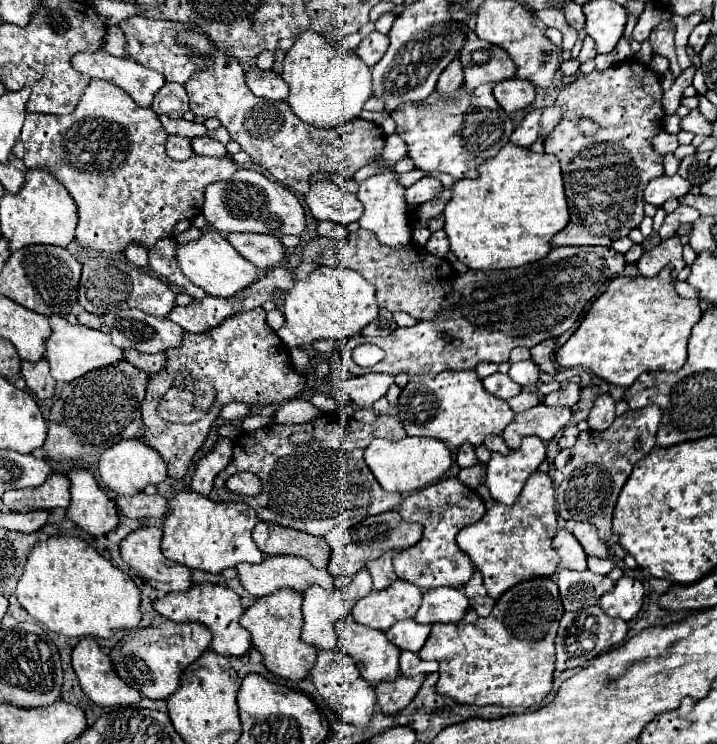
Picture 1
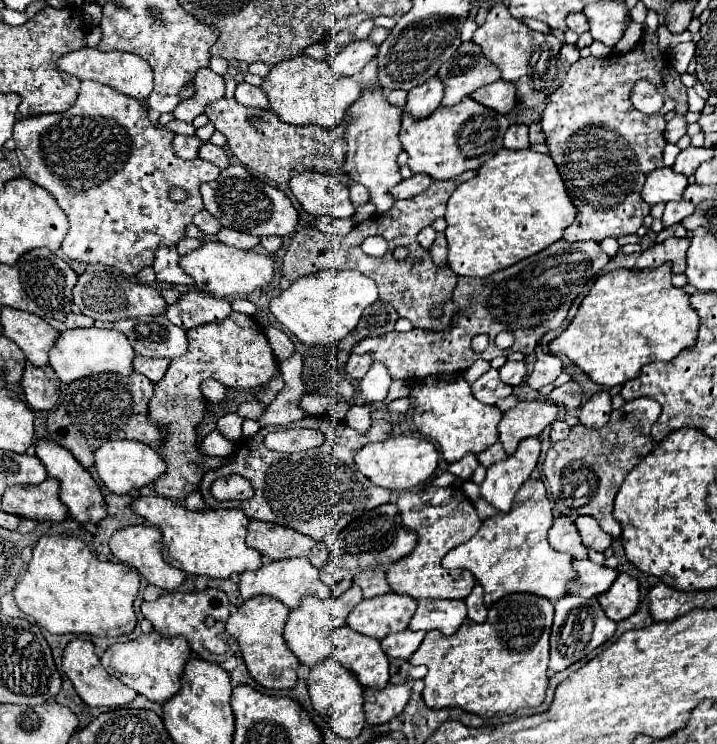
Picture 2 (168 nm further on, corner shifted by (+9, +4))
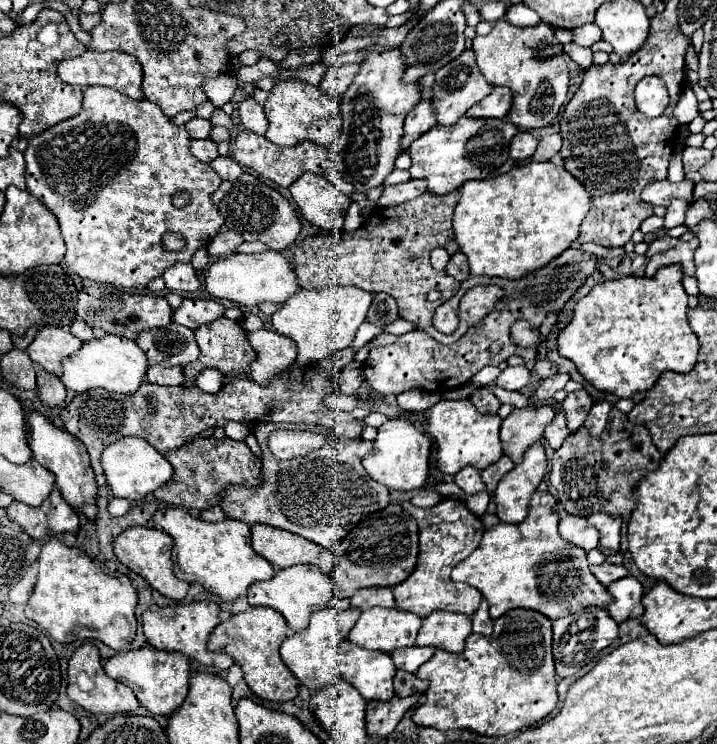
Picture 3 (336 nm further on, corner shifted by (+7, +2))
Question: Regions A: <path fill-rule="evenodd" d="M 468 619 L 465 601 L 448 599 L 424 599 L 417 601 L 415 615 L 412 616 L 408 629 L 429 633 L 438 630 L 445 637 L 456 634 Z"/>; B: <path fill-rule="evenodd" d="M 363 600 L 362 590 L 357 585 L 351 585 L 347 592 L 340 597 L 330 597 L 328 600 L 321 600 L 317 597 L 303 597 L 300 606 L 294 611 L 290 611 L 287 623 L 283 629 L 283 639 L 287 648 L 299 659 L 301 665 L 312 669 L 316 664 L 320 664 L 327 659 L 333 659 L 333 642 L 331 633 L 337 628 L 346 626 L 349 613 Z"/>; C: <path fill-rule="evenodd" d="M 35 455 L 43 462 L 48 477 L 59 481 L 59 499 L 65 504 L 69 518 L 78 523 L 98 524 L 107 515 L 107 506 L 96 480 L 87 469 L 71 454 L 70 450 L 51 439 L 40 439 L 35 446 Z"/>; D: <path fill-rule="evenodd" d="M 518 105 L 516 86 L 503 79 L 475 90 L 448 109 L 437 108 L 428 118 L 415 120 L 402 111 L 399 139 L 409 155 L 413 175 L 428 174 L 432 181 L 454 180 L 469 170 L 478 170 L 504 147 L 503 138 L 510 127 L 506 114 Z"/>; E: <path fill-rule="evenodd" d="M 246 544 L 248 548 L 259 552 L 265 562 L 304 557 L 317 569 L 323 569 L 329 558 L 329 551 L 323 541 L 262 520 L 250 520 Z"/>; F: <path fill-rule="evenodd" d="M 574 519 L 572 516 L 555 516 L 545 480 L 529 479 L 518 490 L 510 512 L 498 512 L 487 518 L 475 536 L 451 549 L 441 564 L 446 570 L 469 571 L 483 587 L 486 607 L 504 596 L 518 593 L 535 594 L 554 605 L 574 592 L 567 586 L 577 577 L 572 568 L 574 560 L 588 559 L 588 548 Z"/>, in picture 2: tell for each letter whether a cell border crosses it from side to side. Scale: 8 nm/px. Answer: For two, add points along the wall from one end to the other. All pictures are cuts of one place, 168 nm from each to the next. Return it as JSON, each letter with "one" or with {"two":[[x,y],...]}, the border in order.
{"A":"one","B":"one","C":"one","D":{"two":[[471,96],[478,103],[505,115]]},"E":"one","F":{"two":[[555,516],[547,532],[548,542],[554,549],[567,551],[574,559]]}}

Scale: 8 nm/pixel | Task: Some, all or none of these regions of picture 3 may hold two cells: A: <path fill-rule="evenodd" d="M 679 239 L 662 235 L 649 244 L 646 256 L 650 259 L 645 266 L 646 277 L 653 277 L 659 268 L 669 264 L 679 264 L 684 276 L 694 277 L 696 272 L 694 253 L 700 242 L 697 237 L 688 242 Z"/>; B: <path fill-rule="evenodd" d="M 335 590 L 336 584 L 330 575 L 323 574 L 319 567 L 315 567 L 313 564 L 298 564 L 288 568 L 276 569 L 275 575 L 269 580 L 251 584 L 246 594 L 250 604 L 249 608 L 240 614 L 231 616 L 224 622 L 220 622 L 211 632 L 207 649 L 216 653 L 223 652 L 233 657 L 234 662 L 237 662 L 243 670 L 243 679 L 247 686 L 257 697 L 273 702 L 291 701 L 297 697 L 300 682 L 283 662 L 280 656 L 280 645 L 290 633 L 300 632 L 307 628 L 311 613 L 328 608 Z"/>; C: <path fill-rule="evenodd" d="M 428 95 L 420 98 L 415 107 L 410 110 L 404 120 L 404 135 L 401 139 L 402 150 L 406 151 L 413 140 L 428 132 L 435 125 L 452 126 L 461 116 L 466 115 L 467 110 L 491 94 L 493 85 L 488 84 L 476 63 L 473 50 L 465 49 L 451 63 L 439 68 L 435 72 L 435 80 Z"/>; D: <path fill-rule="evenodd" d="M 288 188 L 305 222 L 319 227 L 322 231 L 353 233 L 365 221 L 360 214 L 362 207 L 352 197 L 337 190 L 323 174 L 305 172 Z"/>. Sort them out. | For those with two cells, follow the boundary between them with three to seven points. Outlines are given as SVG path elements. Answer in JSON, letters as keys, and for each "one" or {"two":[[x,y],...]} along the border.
{"A":{"two":[[680,241],[665,251],[660,251],[649,257]]},"B":{"two":[[250,606],[272,607],[286,621],[289,633]]},"C":{"two":[[428,95],[431,105],[435,110],[436,124]]},"D":{"two":[[353,200],[344,214],[342,231]]}}

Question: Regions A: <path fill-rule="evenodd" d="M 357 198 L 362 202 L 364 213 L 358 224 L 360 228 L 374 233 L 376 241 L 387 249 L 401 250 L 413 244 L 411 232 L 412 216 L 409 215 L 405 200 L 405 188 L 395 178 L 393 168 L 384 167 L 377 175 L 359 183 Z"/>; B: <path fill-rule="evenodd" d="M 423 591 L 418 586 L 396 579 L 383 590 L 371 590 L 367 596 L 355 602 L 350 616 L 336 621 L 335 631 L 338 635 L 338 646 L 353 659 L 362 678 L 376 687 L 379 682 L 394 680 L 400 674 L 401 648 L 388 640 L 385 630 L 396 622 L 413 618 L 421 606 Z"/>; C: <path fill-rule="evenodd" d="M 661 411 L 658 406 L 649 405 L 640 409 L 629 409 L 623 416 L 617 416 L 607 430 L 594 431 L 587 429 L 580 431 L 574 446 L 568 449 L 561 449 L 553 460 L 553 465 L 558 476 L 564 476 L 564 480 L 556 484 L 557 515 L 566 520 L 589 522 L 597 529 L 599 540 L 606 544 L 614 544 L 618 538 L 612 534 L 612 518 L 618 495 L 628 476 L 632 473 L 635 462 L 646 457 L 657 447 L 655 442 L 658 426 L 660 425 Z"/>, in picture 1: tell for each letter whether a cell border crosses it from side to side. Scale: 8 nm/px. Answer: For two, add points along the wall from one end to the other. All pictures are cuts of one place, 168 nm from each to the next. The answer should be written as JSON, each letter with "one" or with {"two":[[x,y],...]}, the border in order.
{"A":"one","B":{"two":[[350,616],[360,623],[384,631]]},"C":"one"}

